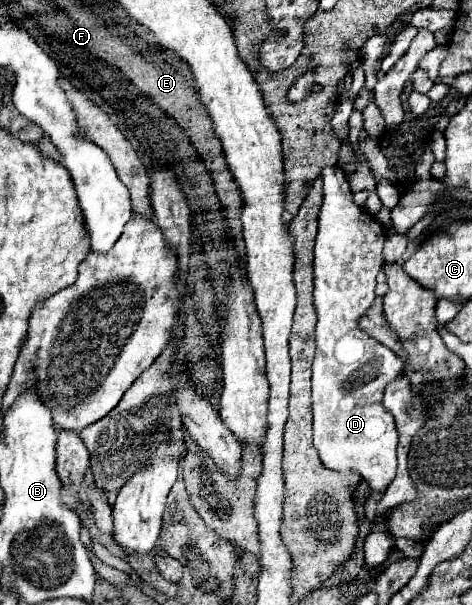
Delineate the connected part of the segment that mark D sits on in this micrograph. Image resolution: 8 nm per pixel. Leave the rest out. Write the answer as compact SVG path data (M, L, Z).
M325 167L321 171L321 177L323 177L323 205L321 205L321 213L319 213L319 233L317 233L317 241L315 241L315 263L313 263L313 269L315 269L315 291L313 291L313 297L315 297L315 309L317 309L317 329L315 329L315 339L317 339L317 351L315 351L315 359L313 359L313 443L315 443L315 449L319 451L319 457L321 457L321 463L327 467L327 469L333 469L333 471L355 471L359 473L371 489L375 491L385 491L391 481L395 479L395 471L397 471L397 427L395 427L395 421L393 417L389 415L389 411L383 407L381 399L383 399L383 389L387 387L389 381L397 379L401 369L403 369L403 361L385 345L381 345L379 341L375 341L373 337L369 337L365 331L359 329L359 319L365 315L365 311L371 307L373 299L375 299L375 275L381 271L381 267L385 265L383 261L383 243L387 239L387 229L375 221L363 207L357 207L353 203L353 193L351 193L351 187L349 187L349 179L347 175L341 171L341 167Z

